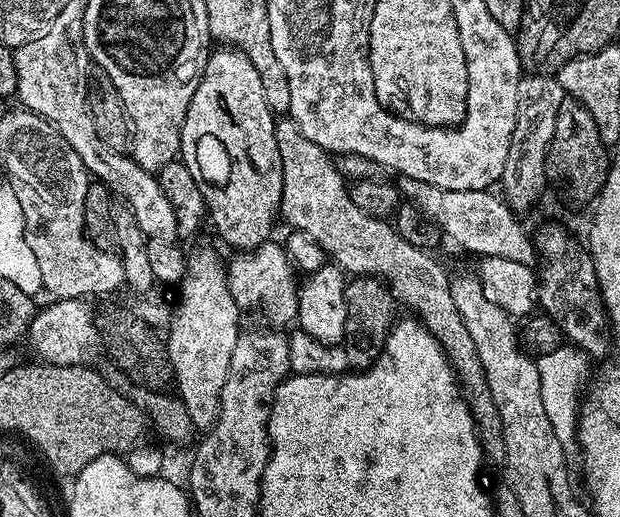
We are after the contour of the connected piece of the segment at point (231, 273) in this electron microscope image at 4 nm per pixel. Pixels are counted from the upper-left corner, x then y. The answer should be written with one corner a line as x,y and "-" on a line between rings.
270,239
252,251
238,252
226,264
227,284
236,304
247,311
260,304
265,305
265,313
272,328
283,329
299,316
298,280
286,248

